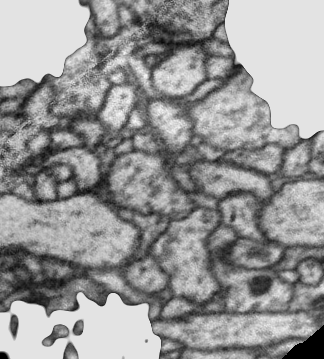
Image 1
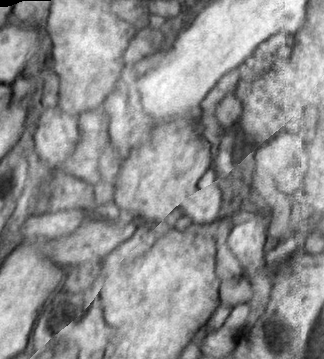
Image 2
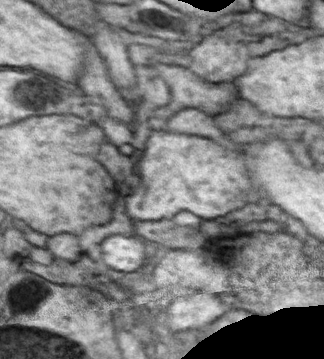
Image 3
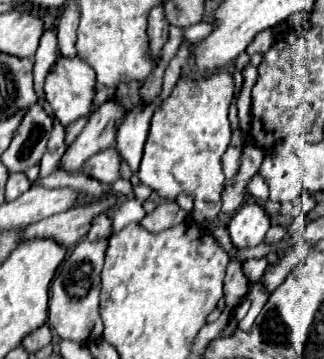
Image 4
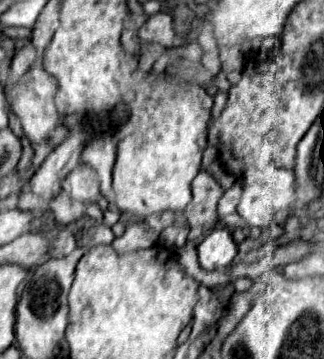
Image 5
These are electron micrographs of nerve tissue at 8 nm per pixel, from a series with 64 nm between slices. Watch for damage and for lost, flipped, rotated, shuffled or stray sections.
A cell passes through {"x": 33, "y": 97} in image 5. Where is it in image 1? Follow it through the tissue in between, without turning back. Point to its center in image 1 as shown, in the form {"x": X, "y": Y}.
{"x": 181, "y": 250}

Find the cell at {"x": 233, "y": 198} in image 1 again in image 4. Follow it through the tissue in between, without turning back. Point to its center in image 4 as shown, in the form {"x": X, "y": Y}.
{"x": 37, "y": 204}

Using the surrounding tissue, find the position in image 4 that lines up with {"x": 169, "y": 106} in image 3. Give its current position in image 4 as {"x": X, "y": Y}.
{"x": 113, "y": 157}

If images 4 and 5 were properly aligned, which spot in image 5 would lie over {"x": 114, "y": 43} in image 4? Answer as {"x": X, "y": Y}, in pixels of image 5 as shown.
{"x": 85, "y": 67}

